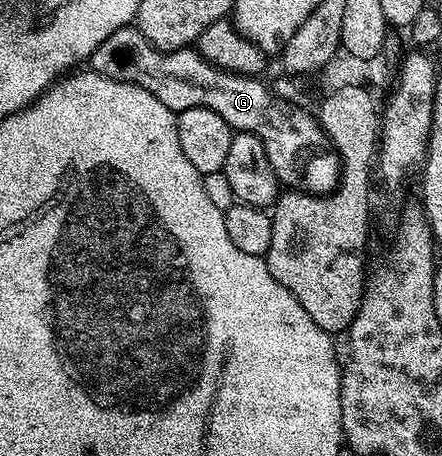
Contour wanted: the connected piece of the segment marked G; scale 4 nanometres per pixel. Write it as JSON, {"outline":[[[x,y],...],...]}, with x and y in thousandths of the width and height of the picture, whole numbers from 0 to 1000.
{"outline":[[[294,53],[251,70],[224,105],[201,125],[199,143],[219,162],[231,162],[238,171],[269,175],[271,180],[294,180],[351,211],[360,228],[378,228],[378,237],[394,246],[407,246],[423,237],[457,232],[477,237],[514,263],[514,272],[529,289],[554,289],[561,276],[581,276],[590,259],[600,259],[600,232],[622,232],[622,215],[604,191],[590,182],[593,173],[581,167],[559,162],[525,162],[520,154],[500,154],[471,136],[441,105],[421,105],[414,110],[362,110],[351,105],[324,79],[324,70],[312,66],[308,55]]]}

